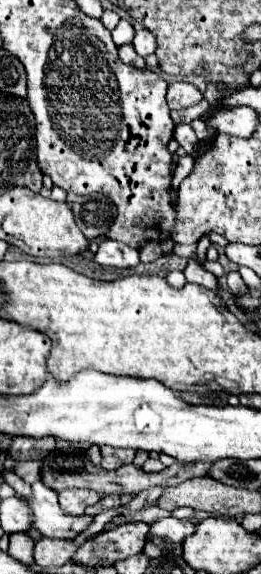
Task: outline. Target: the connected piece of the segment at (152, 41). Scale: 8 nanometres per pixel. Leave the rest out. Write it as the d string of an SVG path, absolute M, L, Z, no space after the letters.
M143 28L143 30L139 30L139 32L135 34L133 46L135 46L137 54L145 58L157 50L157 38L155 38L155 34L153 34L151 30L145 30L145 28Z

